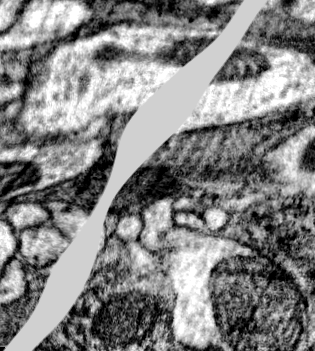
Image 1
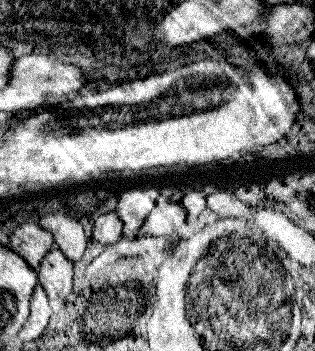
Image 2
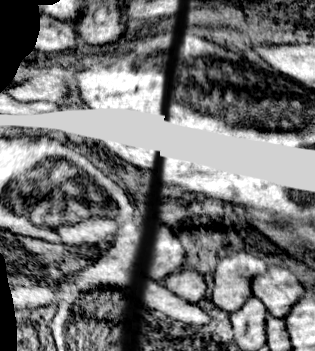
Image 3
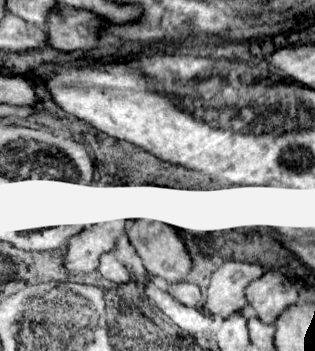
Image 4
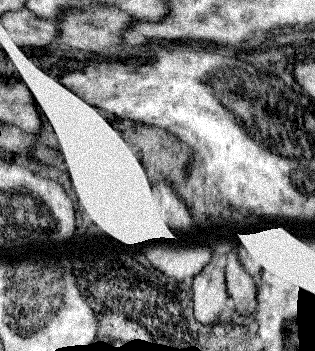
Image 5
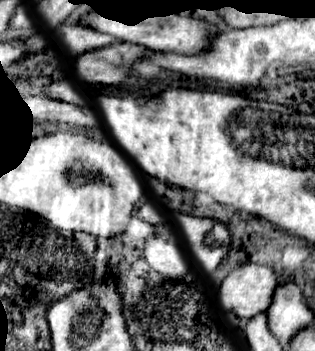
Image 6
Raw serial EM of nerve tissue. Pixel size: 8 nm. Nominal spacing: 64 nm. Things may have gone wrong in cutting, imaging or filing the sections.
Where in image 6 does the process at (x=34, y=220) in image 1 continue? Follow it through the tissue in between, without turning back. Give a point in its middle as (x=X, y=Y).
(x=288, y=315)

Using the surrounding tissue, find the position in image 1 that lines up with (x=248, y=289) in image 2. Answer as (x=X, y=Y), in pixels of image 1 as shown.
(x=266, y=298)

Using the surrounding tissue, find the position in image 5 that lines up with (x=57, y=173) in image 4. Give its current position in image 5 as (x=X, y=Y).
(x=38, y=225)

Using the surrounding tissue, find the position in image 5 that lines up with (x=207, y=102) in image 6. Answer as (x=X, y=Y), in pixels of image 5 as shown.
(x=197, y=61)

